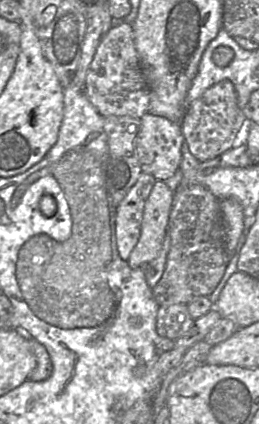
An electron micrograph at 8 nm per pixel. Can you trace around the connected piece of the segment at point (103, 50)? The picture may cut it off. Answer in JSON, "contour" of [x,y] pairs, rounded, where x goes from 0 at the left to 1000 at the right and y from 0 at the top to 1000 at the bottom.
{"contour":[[[471,50],[432,61],[386,99],[336,170],[328,222],[398,276],[544,278],[571,264],[575,208],[541,160],[502,54]]]}

